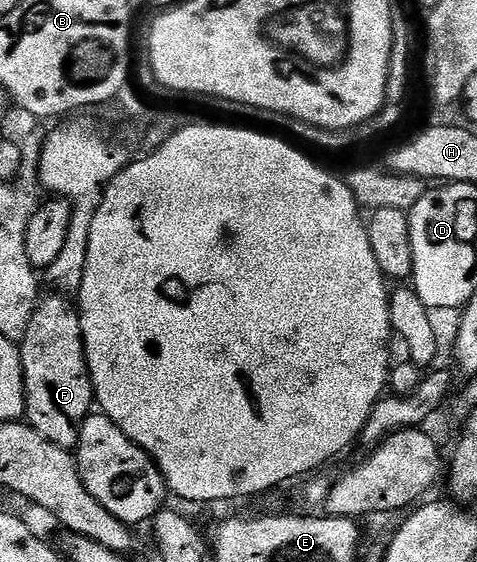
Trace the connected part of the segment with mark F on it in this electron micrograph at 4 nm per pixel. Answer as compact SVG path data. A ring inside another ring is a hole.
M53 294L38 303L27 334L19 342L22 370L25 375L24 419L55 446L77 448L83 422L94 411L93 380L85 361L85 343L81 329L81 314L72 299L65 294Z

